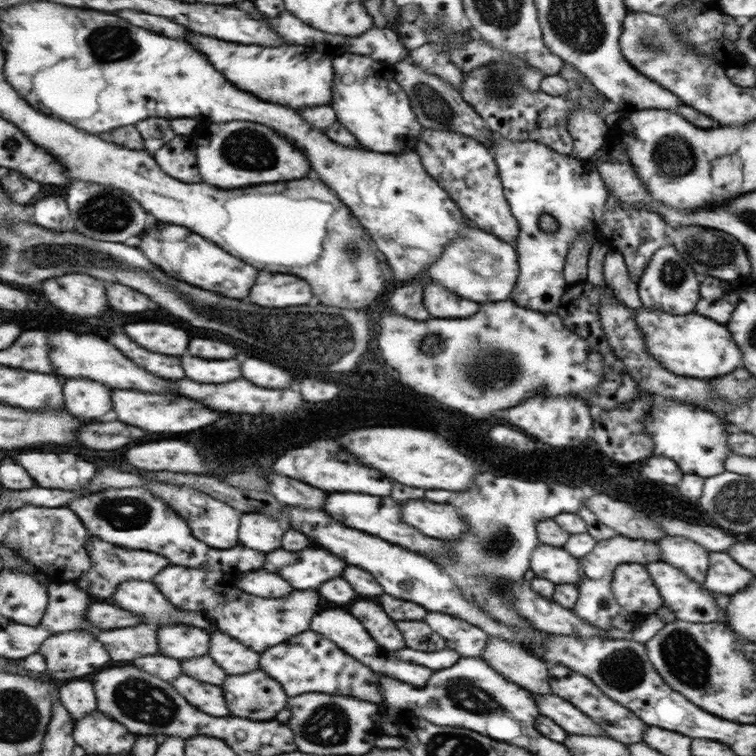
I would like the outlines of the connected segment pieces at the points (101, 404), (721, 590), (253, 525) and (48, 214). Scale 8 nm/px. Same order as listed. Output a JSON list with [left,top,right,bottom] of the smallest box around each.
[[66,380,114,420],[702,552,754,596],[240,513,284,552],[34,196,75,232]]

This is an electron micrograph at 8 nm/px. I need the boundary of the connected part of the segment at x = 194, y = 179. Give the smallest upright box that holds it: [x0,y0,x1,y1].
[156,135,205,184]

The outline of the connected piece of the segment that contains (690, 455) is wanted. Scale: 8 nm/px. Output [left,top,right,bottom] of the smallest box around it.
[646,394,731,479]

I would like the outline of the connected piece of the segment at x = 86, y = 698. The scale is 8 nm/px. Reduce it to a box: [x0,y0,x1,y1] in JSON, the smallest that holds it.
[61,678,99,721]

